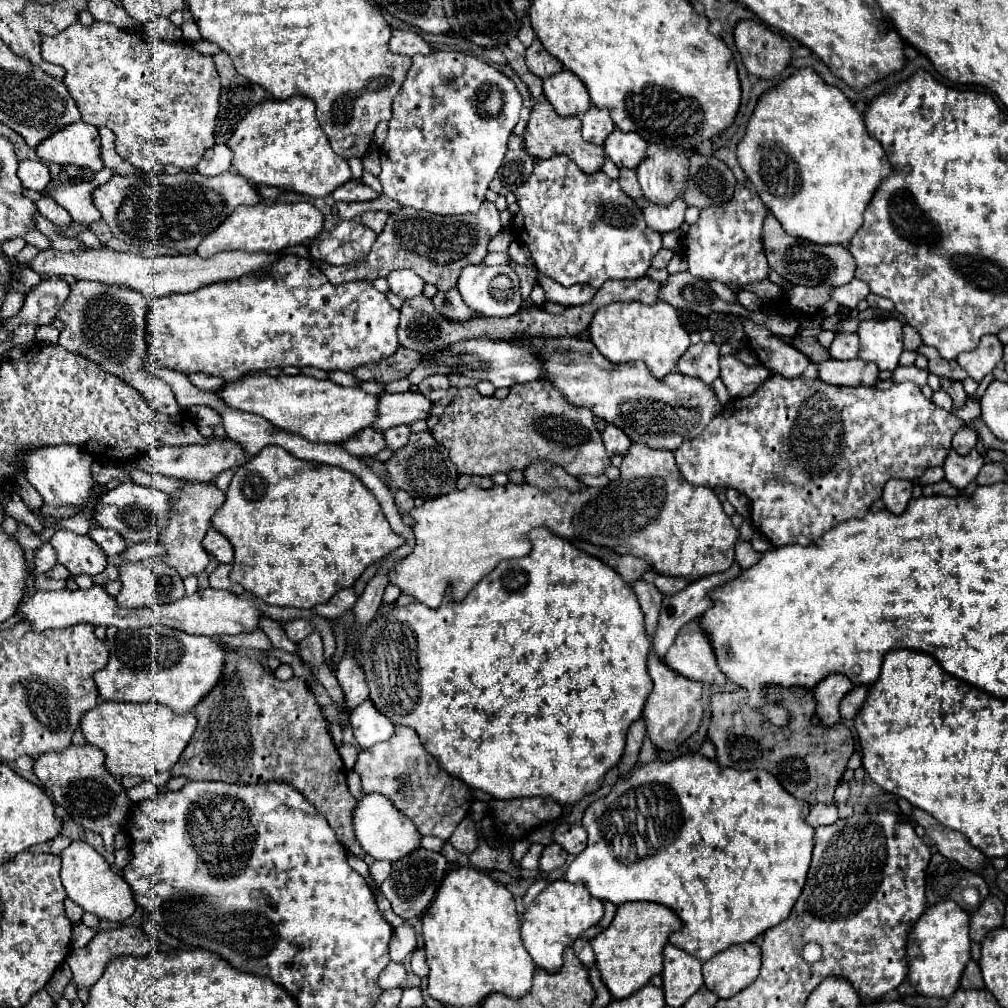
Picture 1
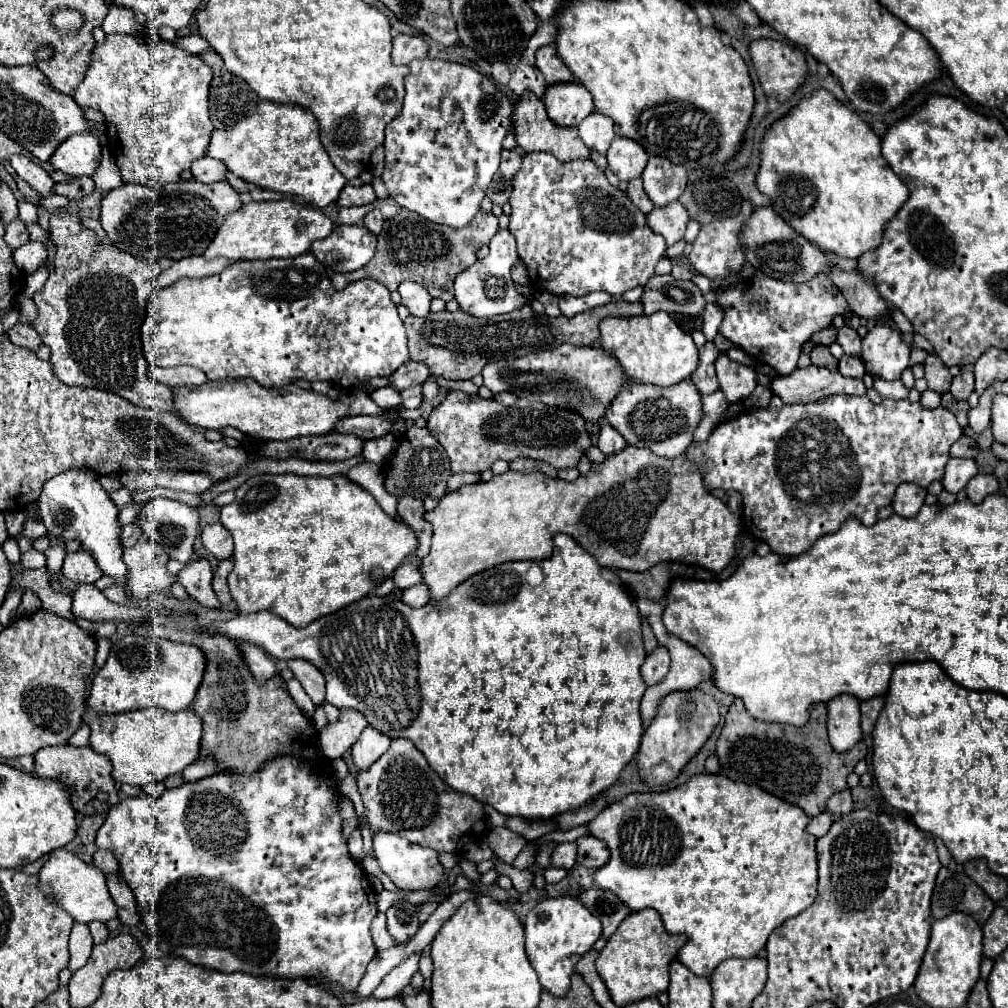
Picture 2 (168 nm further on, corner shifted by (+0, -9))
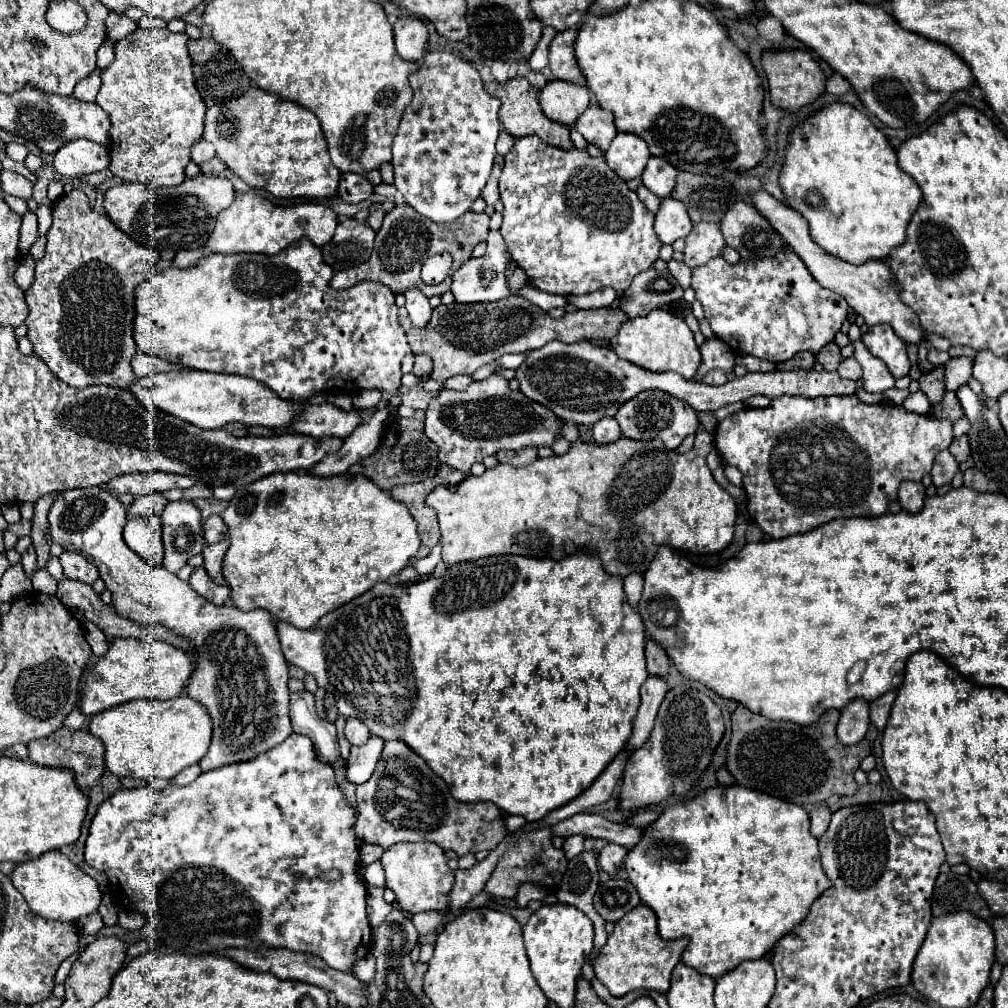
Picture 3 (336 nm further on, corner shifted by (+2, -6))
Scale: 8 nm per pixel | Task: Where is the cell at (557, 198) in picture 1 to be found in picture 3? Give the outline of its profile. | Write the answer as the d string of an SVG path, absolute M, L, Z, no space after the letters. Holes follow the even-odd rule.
M537 135L515 139L515 145L503 159L499 189L505 209L499 231L513 261L539 291L553 295L585 295L601 287L613 287L621 295L635 275L651 269L653 261L659 259L661 241L653 231L655 215L647 211L637 193L609 169L605 159L591 157L583 149L565 151L551 147Z

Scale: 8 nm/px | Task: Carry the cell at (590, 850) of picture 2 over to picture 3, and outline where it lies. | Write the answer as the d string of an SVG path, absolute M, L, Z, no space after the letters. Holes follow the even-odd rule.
M609 843L607 847L603 847L599 851L599 865L605 873L609 875L615 875L621 867L623 867L623 859L627 857L627 849L621 847L621 845L615 845L615 843Z

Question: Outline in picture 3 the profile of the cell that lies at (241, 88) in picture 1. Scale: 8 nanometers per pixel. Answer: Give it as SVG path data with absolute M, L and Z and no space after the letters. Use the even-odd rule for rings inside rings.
M201 37L195 41L189 39L187 49L189 49L189 57L193 59L195 85L207 107L211 107L211 103L227 103L233 97L239 97L241 93L245 93L249 89L249 83L251 83L249 77L243 73L243 69L235 61L235 57L225 47L219 47L219 43L215 43L215 39L211 39L211 37ZM231 71L235 73L235 91L237 93L233 93L233 89L231 89Z

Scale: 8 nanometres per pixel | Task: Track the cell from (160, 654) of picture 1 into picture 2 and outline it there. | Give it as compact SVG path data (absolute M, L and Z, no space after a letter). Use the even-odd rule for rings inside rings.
M129 634L113 642L105 666L97 670L93 678L91 696L87 702L99 714L129 712L151 706L161 706L169 712L183 712L193 704L203 674L205 654L201 654L197 646Z

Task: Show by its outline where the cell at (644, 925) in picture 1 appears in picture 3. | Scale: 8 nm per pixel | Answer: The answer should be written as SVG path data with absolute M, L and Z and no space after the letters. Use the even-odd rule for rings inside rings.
M641 903L639 907L635 907L635 911L629 911L615 923L613 933L609 935L607 943L601 947L601 953L593 963L595 977L611 991L613 997L623 997L637 989L667 993L671 971L681 961L681 953L685 951L687 943L687 937L677 941L661 939L657 933L655 913Z

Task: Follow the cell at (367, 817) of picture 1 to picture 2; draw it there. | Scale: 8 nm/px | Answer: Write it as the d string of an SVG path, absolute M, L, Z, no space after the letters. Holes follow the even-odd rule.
M389 832L373 834L371 840L373 840L375 860L379 862L381 870L395 882L397 888L403 888L403 890L429 890L429 888L439 884L439 880L443 876L443 866L439 864L435 850L417 846L417 844L409 842L407 838L401 838L399 834L389 834Z

